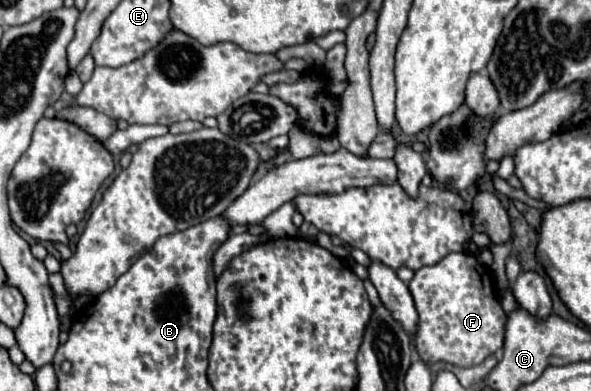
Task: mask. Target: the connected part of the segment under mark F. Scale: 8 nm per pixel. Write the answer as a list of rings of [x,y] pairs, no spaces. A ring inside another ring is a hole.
[[[449,253],[439,263],[417,269],[409,283],[409,291],[419,313],[413,349],[421,361],[473,367],[503,347],[507,315],[499,303],[499,293],[489,269],[473,255]]]

